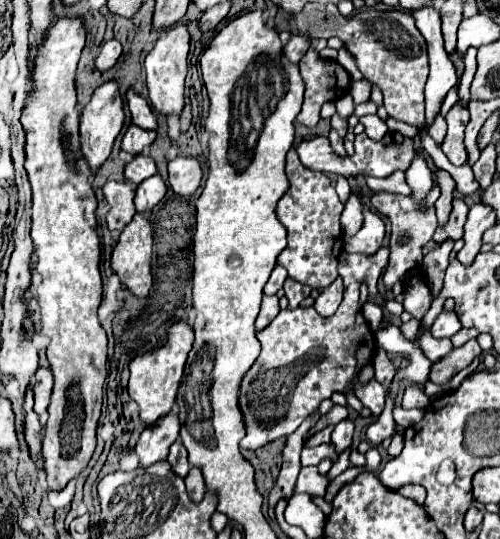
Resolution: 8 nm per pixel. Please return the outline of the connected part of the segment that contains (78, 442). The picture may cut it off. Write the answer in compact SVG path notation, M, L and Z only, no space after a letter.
M57 17L51 29L45 35L43 47L35 55L33 77L31 77L31 99L23 109L23 129L27 133L27 161L25 169L33 189L33 227L31 237L35 243L35 253L39 257L35 265L35 273L41 277L37 287L37 299L41 309L41 333L49 337L47 359L55 377L53 395L49 403L49 419L45 425L45 435L41 443L43 455L43 475L49 491L61 491L65 485L77 477L89 463L95 441L97 441L97 425L101 417L101 401L103 401L103 385L107 379L107 335L97 319L97 307L101 303L101 273L99 273L99 237L97 237L97 221L95 209L97 201L93 189L89 185L89 177L93 171L85 163L79 151L79 111L75 97L75 69L85 45L85 29L81 19L65 19Z

